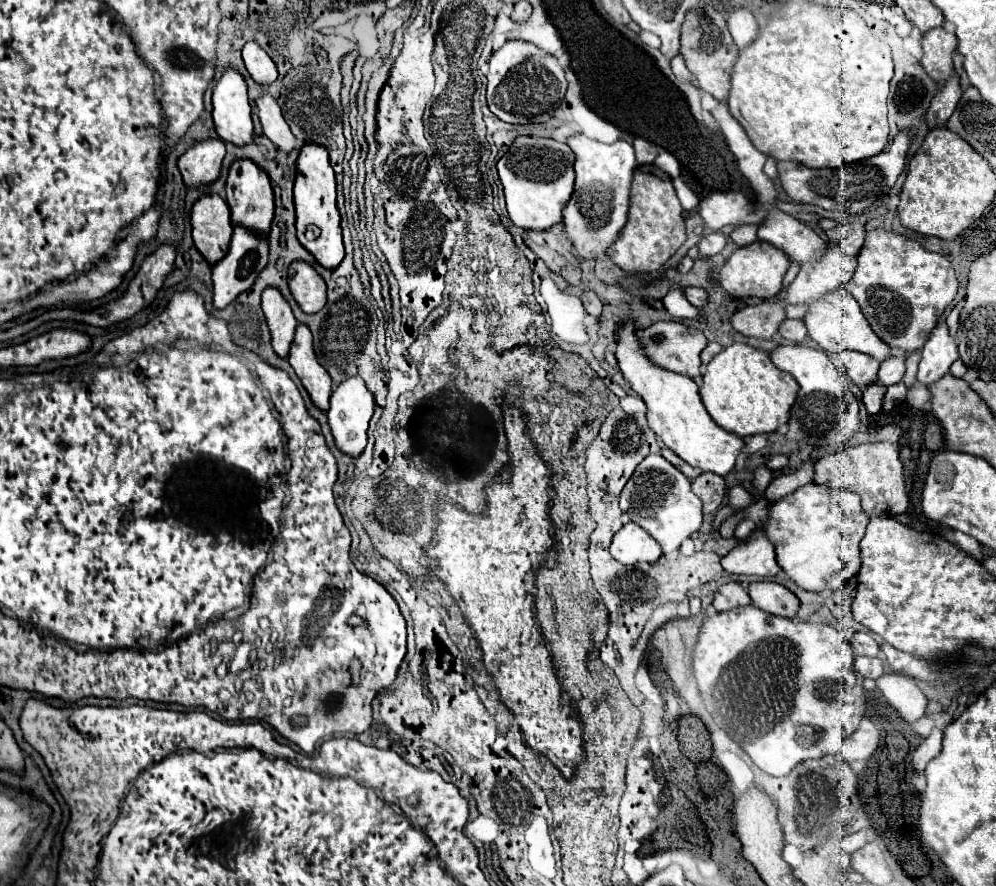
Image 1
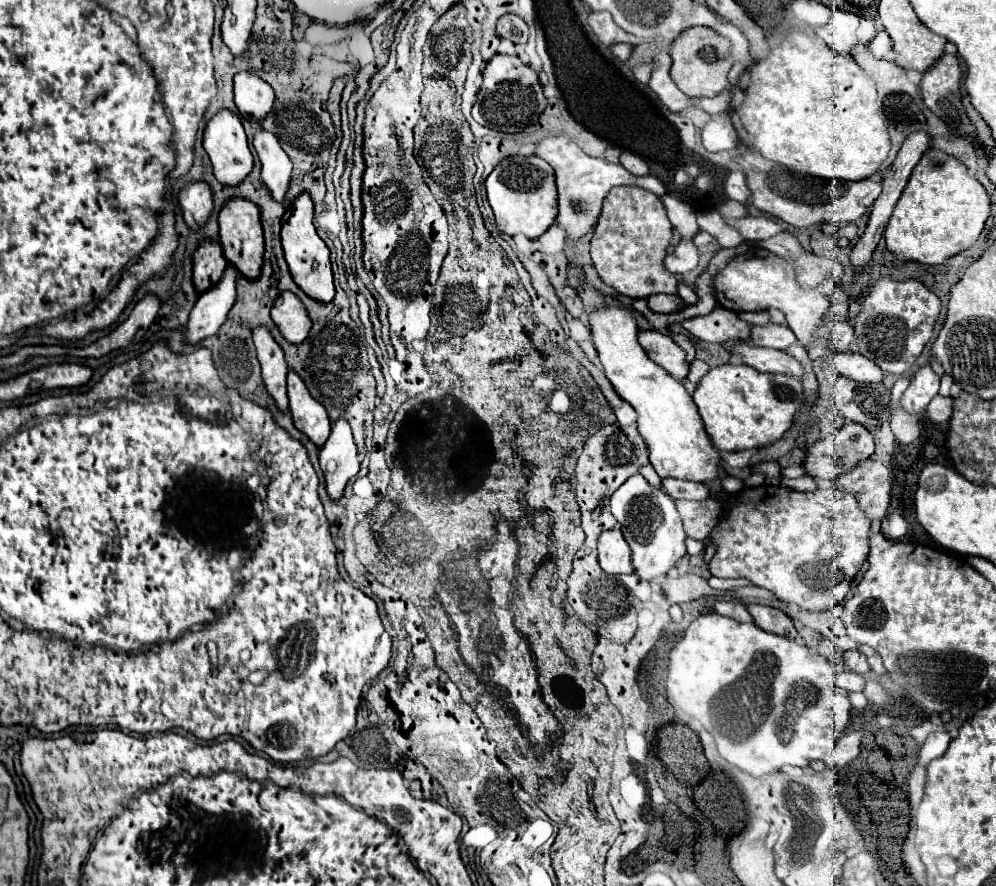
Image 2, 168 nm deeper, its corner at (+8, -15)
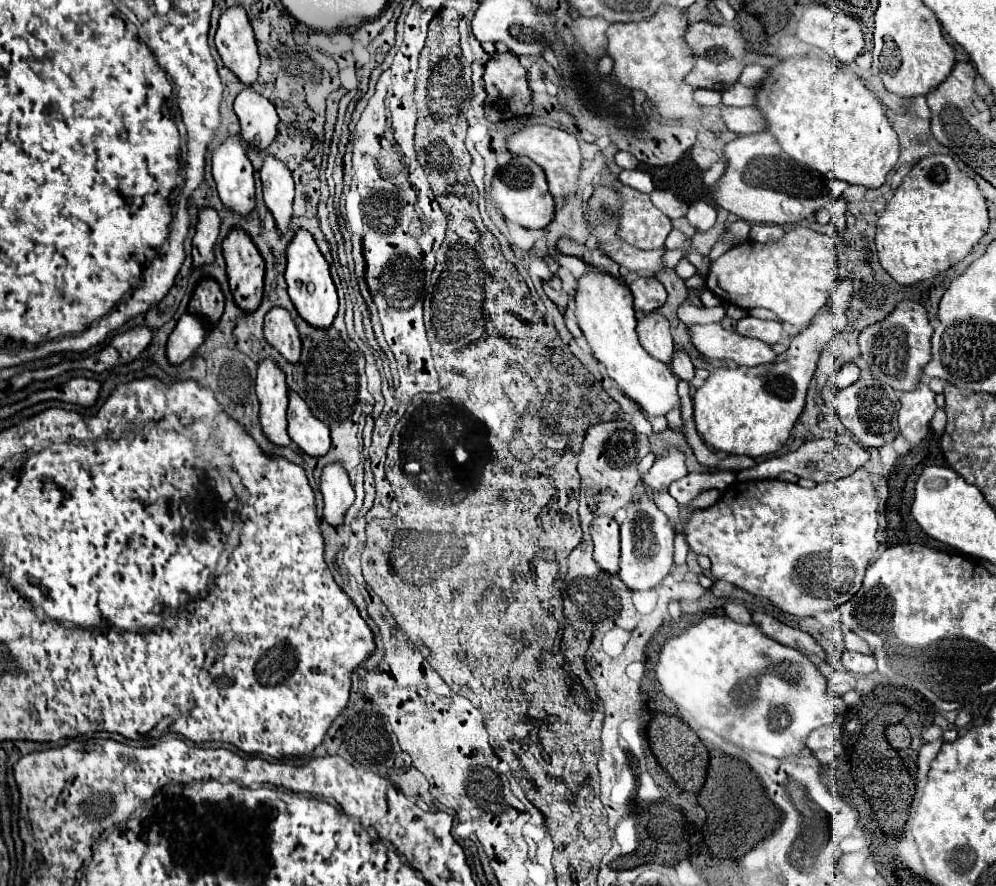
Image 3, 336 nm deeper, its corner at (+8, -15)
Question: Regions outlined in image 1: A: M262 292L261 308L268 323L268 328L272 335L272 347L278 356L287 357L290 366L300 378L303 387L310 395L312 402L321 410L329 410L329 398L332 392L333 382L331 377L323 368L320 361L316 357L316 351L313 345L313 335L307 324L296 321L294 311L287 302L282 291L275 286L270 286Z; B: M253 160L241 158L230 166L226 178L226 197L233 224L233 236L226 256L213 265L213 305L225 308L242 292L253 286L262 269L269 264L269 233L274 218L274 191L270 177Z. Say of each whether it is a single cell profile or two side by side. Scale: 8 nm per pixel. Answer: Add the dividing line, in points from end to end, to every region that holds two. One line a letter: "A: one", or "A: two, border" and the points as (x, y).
A: two, border (299, 323), (294, 329), (287, 356)
B: two, border (233, 225), (241, 224), (268, 235)

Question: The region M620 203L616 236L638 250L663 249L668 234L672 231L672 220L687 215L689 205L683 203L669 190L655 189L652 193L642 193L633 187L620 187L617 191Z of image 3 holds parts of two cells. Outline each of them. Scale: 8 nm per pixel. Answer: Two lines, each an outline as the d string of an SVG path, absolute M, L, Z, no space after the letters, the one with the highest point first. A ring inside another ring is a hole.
M620 187L620 203L616 236L638 250L663 249L672 220L654 206L650 194L633 187Z
M655 189L650 193L650 198L654 206L661 209L670 220L680 219L687 215L689 205L680 201L674 196L673 192L669 190Z

